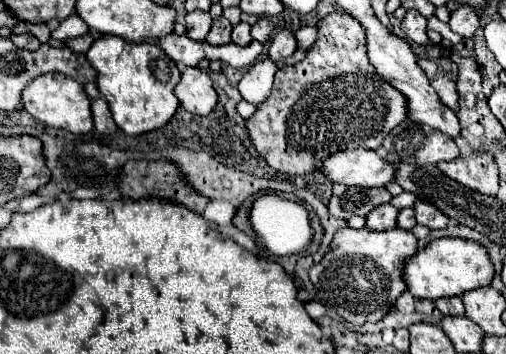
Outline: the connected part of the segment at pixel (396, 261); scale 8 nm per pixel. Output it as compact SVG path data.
M342 228L336 232L328 254L322 258L320 264L312 266L310 280L316 286L318 300L326 306L332 306L338 316L342 316L346 322L362 326L366 322L378 322L382 320L394 306L396 298L406 292L404 282L404 262L418 252L418 238L412 232L406 232L402 228L392 228L390 232L372 232L368 228L354 230L354 228Z

